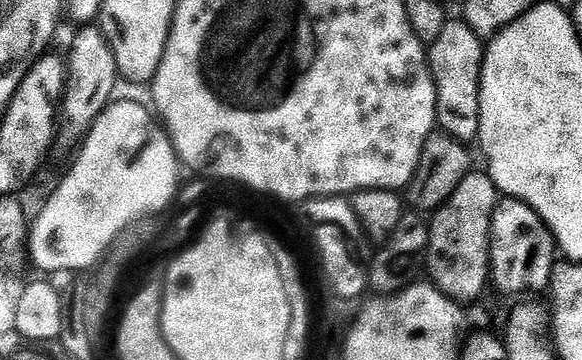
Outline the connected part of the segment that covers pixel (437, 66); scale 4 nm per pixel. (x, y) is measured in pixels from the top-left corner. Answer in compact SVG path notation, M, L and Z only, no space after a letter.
M463 19L446 20L443 35L428 46L429 70L437 88L437 125L462 143L476 142L481 132L481 68L485 58L482 37Z

